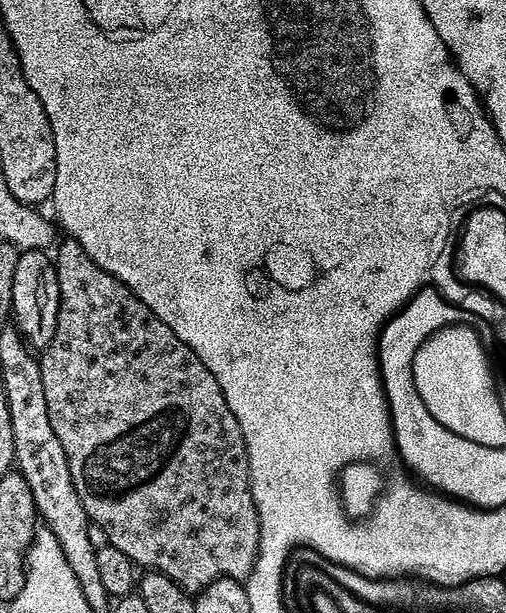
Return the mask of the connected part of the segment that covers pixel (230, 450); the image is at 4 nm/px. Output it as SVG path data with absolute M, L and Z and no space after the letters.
M65 238L61 244L61 249L55 252L55 263L57 265L57 277L59 278L59 294L61 301L59 302L59 314L57 315L57 325L55 326L55 338L51 338L48 348L44 349L43 355L40 357L41 373L43 374L43 394L47 394L47 414L51 414L51 427L55 430L56 436L59 438L60 444L63 446L63 454L67 454L67 466L71 470L71 482L75 482L75 490L79 494L79 502L83 502L83 510L90 518L94 525L101 527L101 532L105 535L104 539L111 546L115 546L115 550L123 550L123 554L127 554L127 558L133 560L134 565L138 569L153 568L154 573L166 576L168 580L173 580L180 586L184 592L190 594L200 594L205 587L211 582L215 582L224 576L231 577L232 580L244 581L253 573L253 567L257 561L257 551L259 550L259 514L257 513L257 504L253 501L253 495L249 489L249 459L247 458L247 446L243 438L243 430L239 426L239 422L235 418L235 414L231 414L231 406L227 406L227 398L223 394L223 390L219 386L219 382L215 378L215 374L211 374L211 370L207 370L207 366L203 366L203 362L195 354L195 350L191 350L191 346L187 346L175 334L175 330L171 330L171 326L167 326L167 322L159 319L151 309L146 306L142 300L138 298L123 282L119 282L119 278L115 278L107 270L103 270L94 262L88 254L83 250L83 246L79 246L79 242L72 238Z

